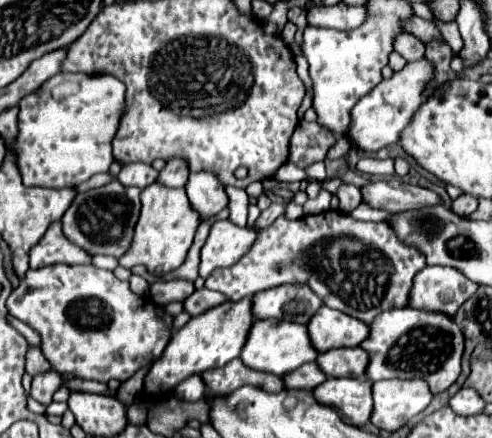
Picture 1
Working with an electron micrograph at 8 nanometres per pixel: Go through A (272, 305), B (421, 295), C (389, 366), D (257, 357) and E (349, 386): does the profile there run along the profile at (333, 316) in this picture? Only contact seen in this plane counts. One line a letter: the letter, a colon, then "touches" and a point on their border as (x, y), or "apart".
A: touches (313, 314)
B: apart
C: touches (367, 336)
D: touches (311, 340)
E: apart

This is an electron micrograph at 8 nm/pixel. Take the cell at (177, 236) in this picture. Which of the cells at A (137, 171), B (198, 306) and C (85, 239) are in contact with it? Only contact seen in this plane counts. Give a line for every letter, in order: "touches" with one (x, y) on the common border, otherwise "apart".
A: touches (148, 185)
B: apart
C: touches (135, 225)

